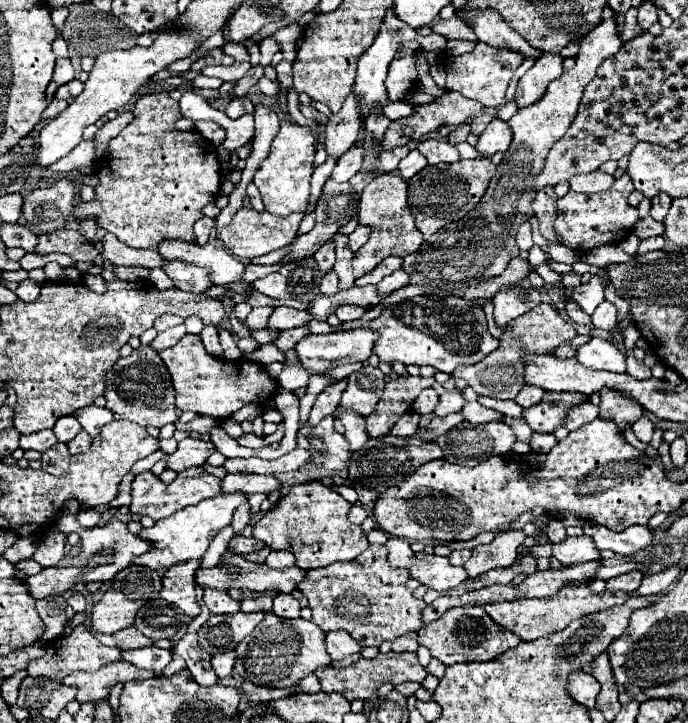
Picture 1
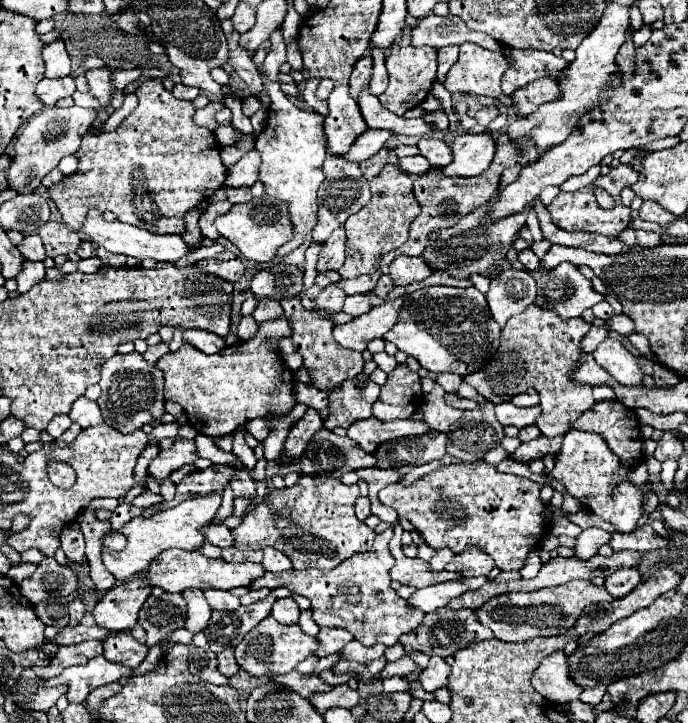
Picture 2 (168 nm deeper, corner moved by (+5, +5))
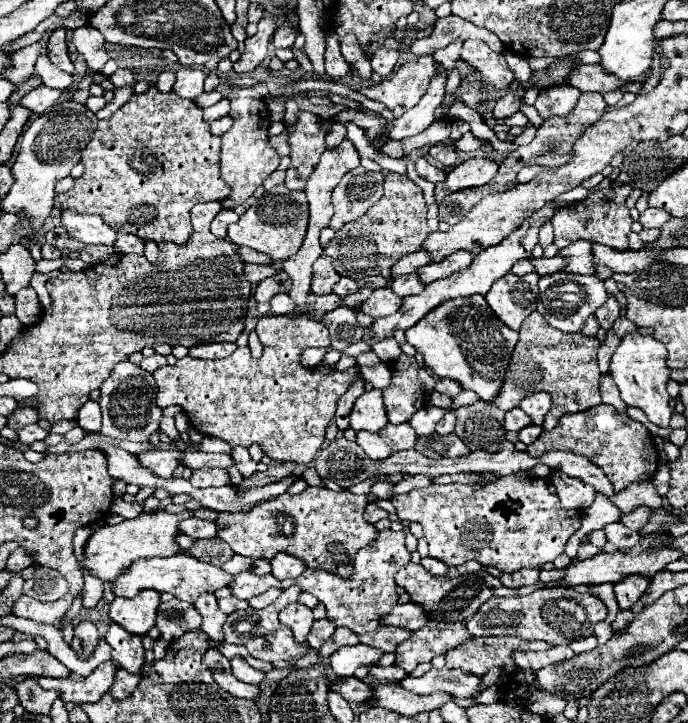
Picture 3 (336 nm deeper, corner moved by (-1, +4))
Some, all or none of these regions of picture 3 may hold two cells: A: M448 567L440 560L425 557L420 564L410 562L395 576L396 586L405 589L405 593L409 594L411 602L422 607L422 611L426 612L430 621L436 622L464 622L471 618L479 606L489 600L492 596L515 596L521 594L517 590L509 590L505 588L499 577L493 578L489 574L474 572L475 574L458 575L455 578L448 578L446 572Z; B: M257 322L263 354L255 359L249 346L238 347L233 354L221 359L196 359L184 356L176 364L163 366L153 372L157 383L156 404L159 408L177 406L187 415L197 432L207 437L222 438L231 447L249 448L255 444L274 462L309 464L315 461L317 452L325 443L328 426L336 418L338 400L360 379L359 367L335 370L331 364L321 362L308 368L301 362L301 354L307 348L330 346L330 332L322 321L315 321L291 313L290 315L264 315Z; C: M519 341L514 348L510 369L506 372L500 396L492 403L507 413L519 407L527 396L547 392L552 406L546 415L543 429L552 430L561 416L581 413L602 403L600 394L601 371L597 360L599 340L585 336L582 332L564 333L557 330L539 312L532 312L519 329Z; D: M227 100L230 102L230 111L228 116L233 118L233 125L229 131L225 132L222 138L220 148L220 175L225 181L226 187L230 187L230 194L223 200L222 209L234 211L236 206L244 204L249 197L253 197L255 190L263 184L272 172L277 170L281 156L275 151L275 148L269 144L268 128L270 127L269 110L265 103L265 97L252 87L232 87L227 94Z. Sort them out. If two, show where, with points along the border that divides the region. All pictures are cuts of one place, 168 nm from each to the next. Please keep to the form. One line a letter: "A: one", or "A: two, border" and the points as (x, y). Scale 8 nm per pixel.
A: two, border (420, 562), (430, 573), (445, 575)
B: one
C: one
D: one

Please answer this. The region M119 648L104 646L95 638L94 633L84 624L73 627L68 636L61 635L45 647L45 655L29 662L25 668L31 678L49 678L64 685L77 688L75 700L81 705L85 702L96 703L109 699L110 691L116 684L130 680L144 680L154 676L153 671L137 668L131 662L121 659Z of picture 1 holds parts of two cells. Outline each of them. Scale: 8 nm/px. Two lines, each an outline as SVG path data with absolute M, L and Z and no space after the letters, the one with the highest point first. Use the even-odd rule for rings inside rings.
M84 624L73 627L68 636L61 635L45 647L45 655L29 662L25 668L31 678L49 678L62 683L63 678L75 672L96 672L102 666L121 660L122 651L119 648L104 646L95 638L94 633Z
M124 659L102 666L96 672L75 672L63 678L64 685L77 688L75 700L81 705L85 702L96 703L109 699L110 691L116 684L125 684L130 680L144 680L154 676L153 671L137 668Z

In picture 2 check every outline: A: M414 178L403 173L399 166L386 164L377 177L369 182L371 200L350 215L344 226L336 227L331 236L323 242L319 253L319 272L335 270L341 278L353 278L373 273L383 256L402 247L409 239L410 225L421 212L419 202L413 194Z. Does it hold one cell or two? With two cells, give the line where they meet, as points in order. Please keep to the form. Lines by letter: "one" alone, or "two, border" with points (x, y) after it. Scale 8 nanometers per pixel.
A: two, border (344, 226), (346, 231), (345, 256), (337, 271)

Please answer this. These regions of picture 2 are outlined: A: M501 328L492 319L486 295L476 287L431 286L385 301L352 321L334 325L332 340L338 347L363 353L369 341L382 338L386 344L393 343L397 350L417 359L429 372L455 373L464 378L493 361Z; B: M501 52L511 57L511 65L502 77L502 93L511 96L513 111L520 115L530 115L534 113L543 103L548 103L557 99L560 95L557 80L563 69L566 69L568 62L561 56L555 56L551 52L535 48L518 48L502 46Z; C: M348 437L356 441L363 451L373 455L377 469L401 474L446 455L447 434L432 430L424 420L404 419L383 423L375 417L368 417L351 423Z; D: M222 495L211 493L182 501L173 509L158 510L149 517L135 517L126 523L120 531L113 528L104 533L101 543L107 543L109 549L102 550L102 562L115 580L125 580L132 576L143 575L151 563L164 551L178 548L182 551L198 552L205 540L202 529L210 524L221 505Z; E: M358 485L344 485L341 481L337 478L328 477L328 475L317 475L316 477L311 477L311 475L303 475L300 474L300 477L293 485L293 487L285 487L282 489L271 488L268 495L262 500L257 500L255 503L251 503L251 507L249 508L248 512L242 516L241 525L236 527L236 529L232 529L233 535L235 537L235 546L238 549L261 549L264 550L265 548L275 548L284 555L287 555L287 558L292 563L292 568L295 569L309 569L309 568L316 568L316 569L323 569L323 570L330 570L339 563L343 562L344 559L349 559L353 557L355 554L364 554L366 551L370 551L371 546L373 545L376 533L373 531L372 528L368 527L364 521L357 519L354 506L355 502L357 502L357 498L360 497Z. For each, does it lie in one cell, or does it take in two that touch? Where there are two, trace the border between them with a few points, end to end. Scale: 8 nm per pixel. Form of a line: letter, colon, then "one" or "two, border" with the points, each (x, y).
A: two, border (404, 296), (398, 308), (395, 321), (382, 338)
B: two, border (556, 80), (550, 74), (544, 74), (518, 86), (510, 95)
C: two, border (431, 430), (418, 435), (383, 441), (372, 453)
D: two, border (120, 531), (126, 538), (125, 545), (119, 550), (109, 549)
E: one

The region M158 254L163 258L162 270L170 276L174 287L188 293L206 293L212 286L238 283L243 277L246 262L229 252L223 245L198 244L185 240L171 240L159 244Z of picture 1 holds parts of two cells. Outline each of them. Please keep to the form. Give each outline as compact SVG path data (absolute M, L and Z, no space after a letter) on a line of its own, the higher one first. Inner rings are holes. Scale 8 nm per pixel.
M171 240L159 244L158 254L163 261L179 260L208 268L212 283L225 286L230 282L238 283L243 277L246 262L229 252L223 245L198 244L185 240Z
M179 260L164 261L162 270L170 276L174 287L188 293L206 293L214 286L208 268L197 267L194 264Z

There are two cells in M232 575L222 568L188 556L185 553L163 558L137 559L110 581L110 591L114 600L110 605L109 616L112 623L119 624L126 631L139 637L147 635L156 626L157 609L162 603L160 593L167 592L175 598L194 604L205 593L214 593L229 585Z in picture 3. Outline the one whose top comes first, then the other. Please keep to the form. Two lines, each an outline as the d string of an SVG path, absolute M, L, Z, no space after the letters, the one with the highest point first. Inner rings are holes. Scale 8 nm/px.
M178 553L163 558L134 560L110 581L110 591L113 592L114 597L129 598L135 596L139 590L150 589L158 593L167 592L181 601L194 604L202 594L214 593L224 586L228 586L231 579L232 575L224 572L218 566L208 564L185 553Z
M139 590L133 597L114 597L109 616L112 623L139 637L147 635L156 626L157 609L162 603L155 590Z

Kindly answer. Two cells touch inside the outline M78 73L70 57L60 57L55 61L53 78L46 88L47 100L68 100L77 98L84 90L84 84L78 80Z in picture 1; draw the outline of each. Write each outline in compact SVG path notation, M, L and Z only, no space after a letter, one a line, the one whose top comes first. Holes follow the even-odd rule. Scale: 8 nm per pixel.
M60 57L55 61L53 78L46 88L47 100L52 101L54 93L66 80L77 79L78 73L70 57Z
M77 79L66 80L62 86L59 86L54 93L55 100L68 100L68 98L77 98L84 90L84 84Z

